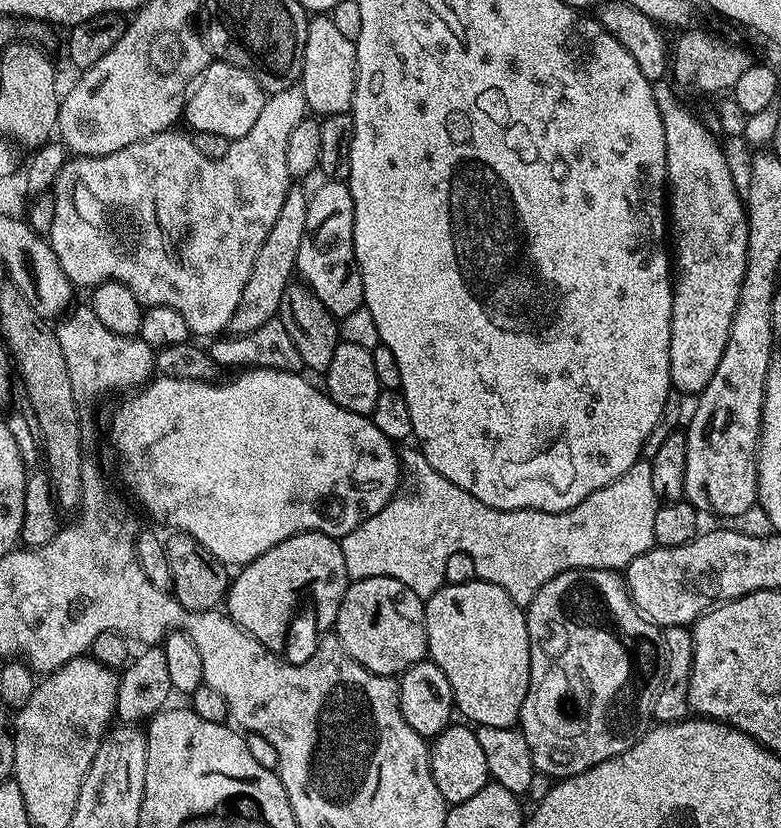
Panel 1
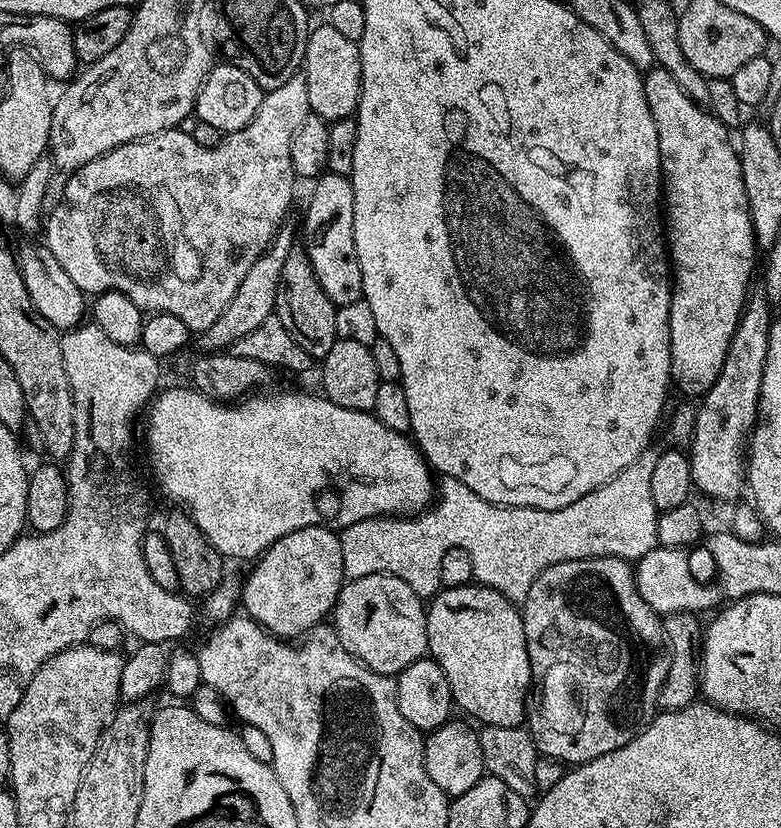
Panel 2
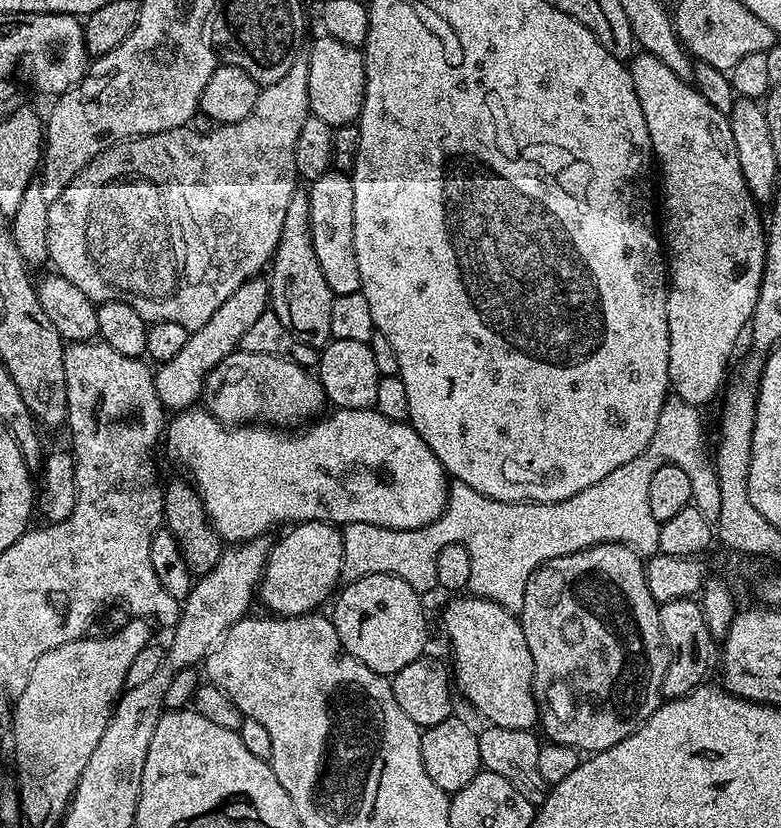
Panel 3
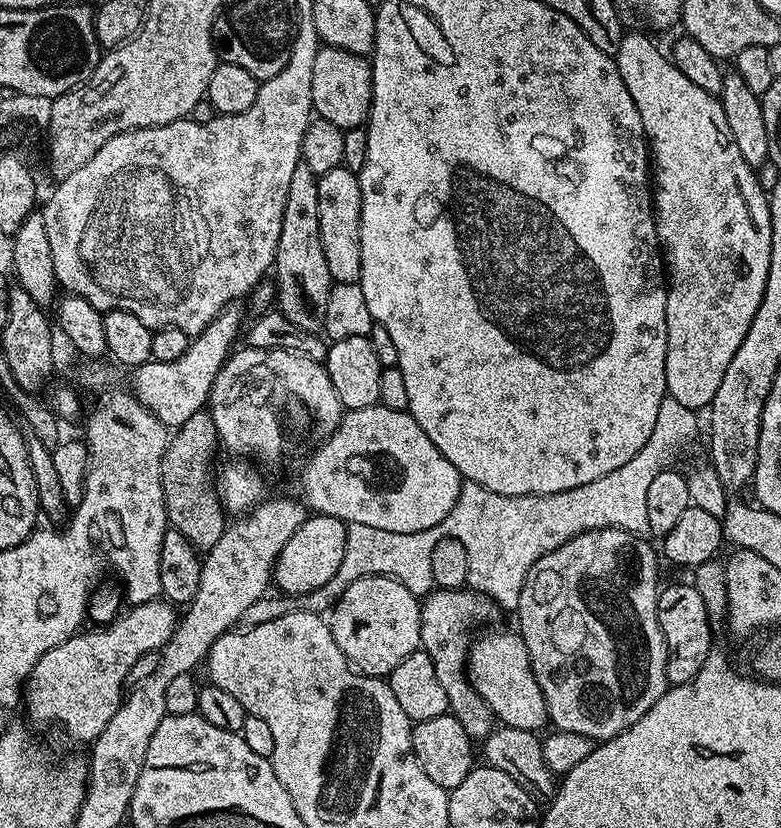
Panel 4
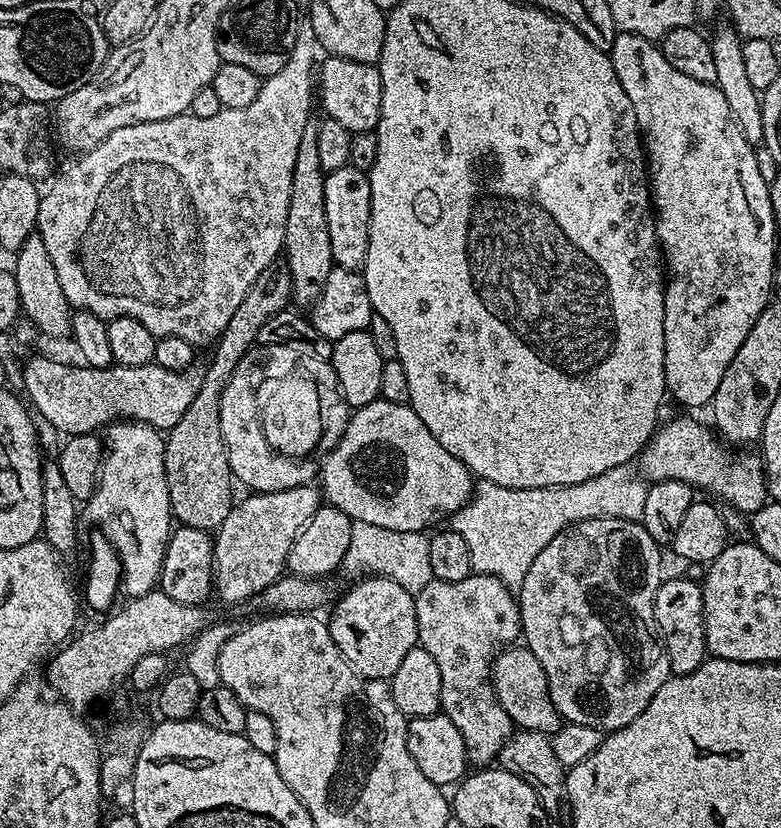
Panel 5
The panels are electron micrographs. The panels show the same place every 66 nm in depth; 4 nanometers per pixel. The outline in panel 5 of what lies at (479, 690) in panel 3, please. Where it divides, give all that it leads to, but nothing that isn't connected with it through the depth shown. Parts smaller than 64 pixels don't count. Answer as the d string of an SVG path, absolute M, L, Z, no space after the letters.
M509 646L492 661L492 689L496 691L496 701L510 714L513 725L517 729L526 732L543 732L551 734L561 728L562 721L554 702L550 698L550 690L546 686L546 674L542 670L542 664L527 646Z

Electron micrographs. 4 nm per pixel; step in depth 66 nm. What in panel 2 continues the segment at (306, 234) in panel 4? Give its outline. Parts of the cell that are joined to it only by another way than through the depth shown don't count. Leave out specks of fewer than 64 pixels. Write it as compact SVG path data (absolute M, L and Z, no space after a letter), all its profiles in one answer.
M294 250L282 262L282 278L278 286L276 311L274 315L290 330L294 342L312 356L313 361L323 362L326 354L330 354L330 346L337 340L334 318L337 305L326 298L326 290L318 286L318 278L314 274L314 266L310 266L308 256L302 250Z

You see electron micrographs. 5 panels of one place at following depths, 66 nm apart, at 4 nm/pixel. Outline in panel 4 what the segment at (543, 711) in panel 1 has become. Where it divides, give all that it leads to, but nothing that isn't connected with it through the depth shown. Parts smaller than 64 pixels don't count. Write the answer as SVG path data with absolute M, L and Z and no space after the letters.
M599 528L583 532L570 538L570 542L558 546L558 550L550 550L550 554L538 558L538 562L534 562L534 566L522 586L522 598L518 598L518 606L514 613L515 619L520 619L518 635L523 638L526 650L530 654L534 678L538 678L542 698L546 698L548 719L555 730L582 734L593 742L609 740L622 734L622 730L634 726L634 722L638 722L638 718L642 718L642 714L646 714L646 710L650 710L650 706L654 706L654 702L658 702L658 698L662 698L662 694L670 687L666 678L668 647L662 630L658 626L658 606L656 605L658 595L656 556L658 560L658 552L657 549L655 552L644 539L643 535L627 532L621 528Z

